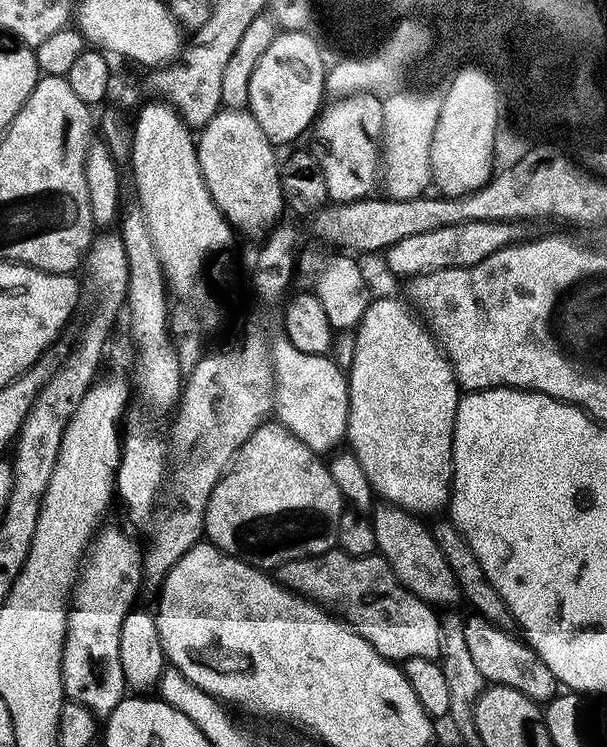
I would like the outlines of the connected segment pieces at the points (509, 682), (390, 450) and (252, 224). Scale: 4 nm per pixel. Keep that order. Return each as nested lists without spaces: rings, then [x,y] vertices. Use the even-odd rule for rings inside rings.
[[[475,614],[464,621],[466,646],[463,651],[470,654],[474,666],[478,666],[478,674],[489,684],[505,684],[526,698],[537,702],[547,702],[557,695],[558,681],[551,670],[542,662],[542,658],[519,635],[511,636],[511,631],[495,628],[489,620]]]
[[[373,299],[355,329],[352,369],[346,372],[346,440],[362,462],[373,493],[381,492],[389,505],[425,514],[450,504],[452,431],[462,392],[436,337],[401,300]]]
[[[221,110],[216,113],[215,123],[233,124],[240,129],[233,136],[227,136],[222,129],[213,127],[212,137],[199,137],[200,172],[204,175],[204,181],[214,202],[233,229],[240,231],[241,228],[252,236],[275,229],[283,217],[280,215],[285,215],[286,212],[282,168],[276,165],[277,149],[266,138],[266,134],[260,132],[256,119],[247,110]],[[244,128],[248,128],[248,132]]]

